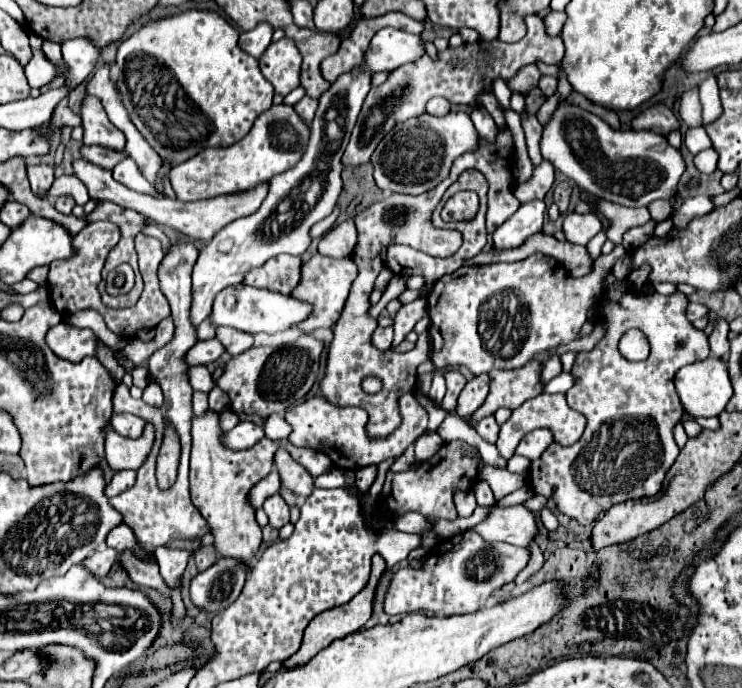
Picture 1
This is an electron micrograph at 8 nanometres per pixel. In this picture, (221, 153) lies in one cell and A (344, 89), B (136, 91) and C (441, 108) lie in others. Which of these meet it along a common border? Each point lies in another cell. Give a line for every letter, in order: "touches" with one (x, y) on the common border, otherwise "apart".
A: touches (298, 159)
B: touches (226, 146)
C: apart

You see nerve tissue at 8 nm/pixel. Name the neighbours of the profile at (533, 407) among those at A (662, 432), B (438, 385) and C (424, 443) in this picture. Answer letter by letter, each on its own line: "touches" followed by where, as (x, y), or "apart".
A: touches (578, 412)
B: apart
C: apart

